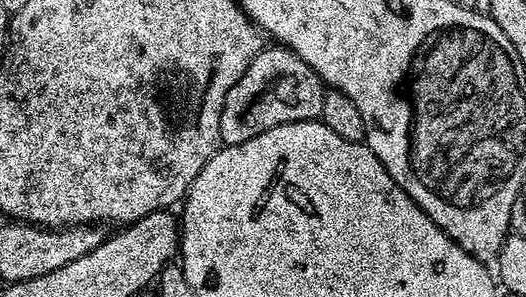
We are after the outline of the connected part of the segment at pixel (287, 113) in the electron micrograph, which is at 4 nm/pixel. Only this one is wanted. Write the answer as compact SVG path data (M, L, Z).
M266 46L252 58L248 70L228 90L224 110L220 110L220 141L223 145L248 142L272 126L288 122L316 120L322 115L327 89L312 66L305 64L292 50L281 46Z

